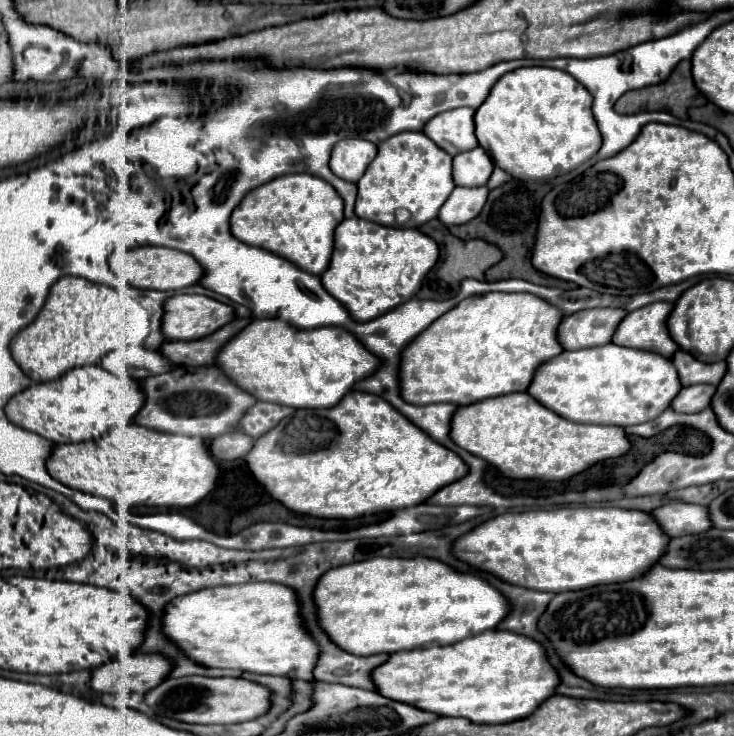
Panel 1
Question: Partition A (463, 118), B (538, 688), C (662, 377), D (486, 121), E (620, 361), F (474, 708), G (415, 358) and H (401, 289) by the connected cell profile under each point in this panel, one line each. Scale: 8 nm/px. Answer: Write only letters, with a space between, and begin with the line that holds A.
A
B F
C E
D
G
H

